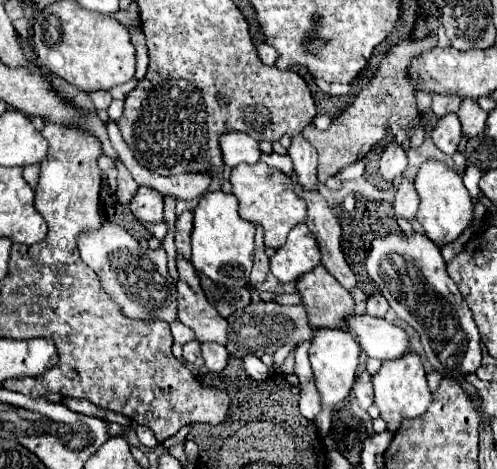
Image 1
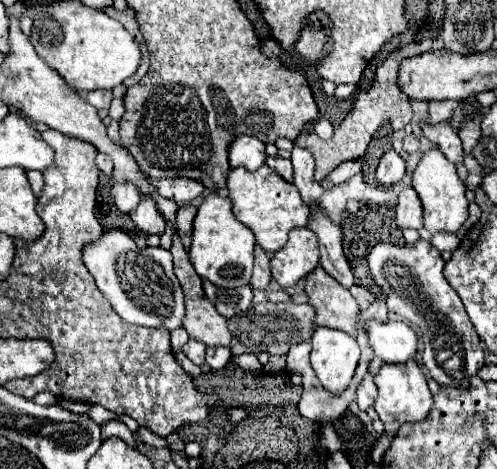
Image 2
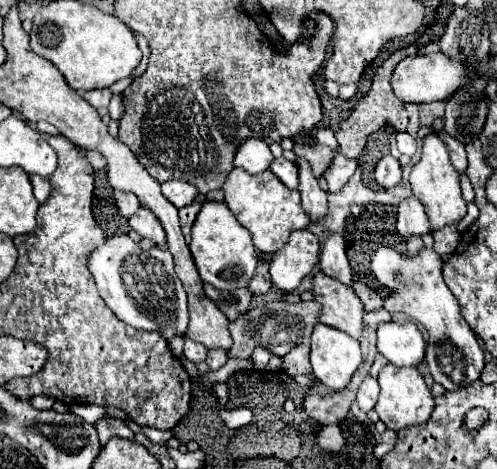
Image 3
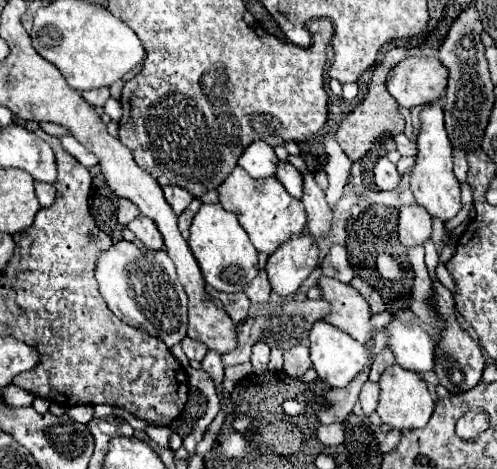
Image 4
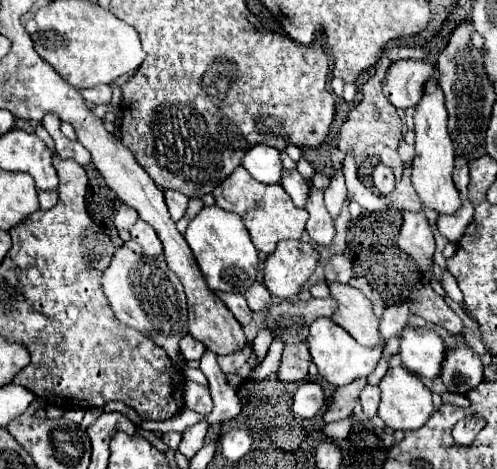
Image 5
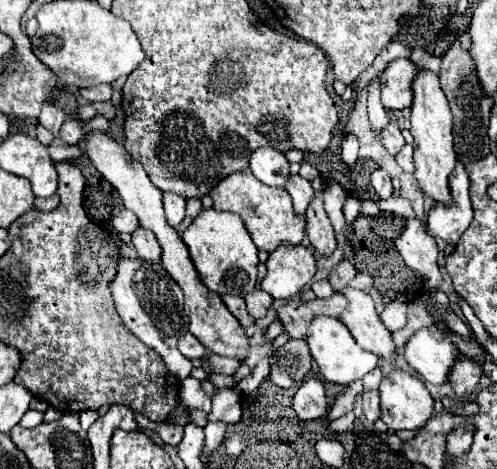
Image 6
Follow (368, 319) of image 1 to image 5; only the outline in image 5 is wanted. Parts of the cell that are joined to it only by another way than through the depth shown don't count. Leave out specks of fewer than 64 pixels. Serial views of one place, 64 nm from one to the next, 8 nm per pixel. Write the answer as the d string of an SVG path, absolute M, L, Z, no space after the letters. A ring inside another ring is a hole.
M406 326L400 336L400 356L404 366L422 378L438 378L446 360L444 340L430 328L410 326Z

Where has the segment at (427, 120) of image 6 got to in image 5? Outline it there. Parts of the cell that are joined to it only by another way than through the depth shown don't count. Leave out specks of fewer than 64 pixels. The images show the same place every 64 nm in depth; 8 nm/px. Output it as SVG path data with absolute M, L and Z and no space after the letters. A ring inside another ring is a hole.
M428 78L422 88L422 98L416 104L414 112L414 134L416 134L416 156L412 162L412 184L422 200L424 206L442 212L452 214L460 206L460 196L456 194L454 182L452 182L452 170L454 170L454 146L448 134L448 110L444 104L444 94L438 86L438 80Z

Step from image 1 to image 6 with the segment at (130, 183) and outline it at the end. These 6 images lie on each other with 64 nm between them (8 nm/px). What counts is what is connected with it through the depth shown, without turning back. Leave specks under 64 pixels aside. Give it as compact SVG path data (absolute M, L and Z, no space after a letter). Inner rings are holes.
M122 210L118 216L114 216L112 226L114 226L114 230L120 232L120 234L132 234L134 228L138 228L138 220L136 220L134 214Z

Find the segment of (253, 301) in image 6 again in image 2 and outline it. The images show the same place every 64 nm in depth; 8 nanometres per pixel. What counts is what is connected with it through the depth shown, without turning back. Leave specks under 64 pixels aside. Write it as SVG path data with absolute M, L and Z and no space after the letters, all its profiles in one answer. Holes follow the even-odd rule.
M256 246L256 262L254 262L254 272L252 272L250 286L252 286L252 290L266 290L270 280L272 280L270 258L266 256L266 252L260 246Z

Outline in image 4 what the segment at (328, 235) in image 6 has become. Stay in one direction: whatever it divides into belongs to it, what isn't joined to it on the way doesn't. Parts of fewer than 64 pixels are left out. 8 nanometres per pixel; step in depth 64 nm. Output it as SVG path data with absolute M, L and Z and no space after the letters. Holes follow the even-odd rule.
M312 172L304 174L304 196L302 204L308 214L308 232L314 238L326 238L332 228L332 210L324 200L322 188L314 182Z

